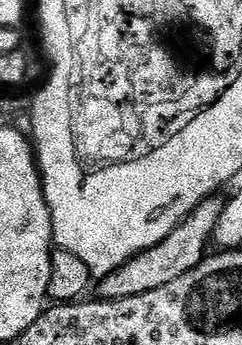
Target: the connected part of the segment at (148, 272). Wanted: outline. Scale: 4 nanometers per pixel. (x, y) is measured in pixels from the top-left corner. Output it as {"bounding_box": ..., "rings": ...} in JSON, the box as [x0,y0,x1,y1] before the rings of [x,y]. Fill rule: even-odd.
{"bounding_box":[96,197,225,301],"rings":[[[220,197],[203,199],[190,214],[158,245],[138,253],[130,261],[118,265],[114,273],[99,276],[96,287],[100,299],[122,301],[126,297],[138,297],[138,293],[150,293],[153,289],[162,289],[162,285],[170,285],[170,281],[178,281],[185,273],[190,273],[206,257],[204,242],[209,242],[212,230],[218,225],[218,217],[222,217],[225,200]]]}

